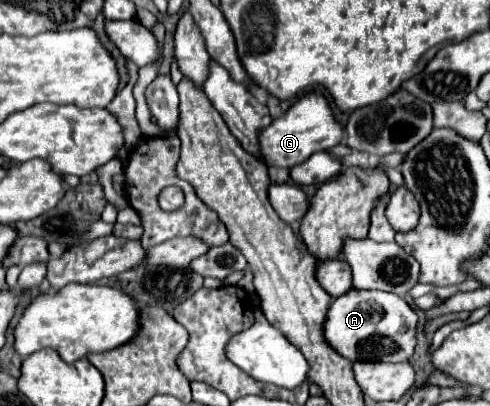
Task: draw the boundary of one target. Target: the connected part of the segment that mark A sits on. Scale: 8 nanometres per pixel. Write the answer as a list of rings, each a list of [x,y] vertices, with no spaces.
[[[352,289],[344,295],[340,295],[338,299],[332,301],[332,305],[328,307],[326,319],[324,319],[324,337],[326,343],[342,357],[346,357],[348,361],[382,361],[382,363],[400,363],[400,361],[408,361],[414,353],[414,345],[416,345],[416,321],[418,315],[414,313],[414,309],[398,295],[394,293],[386,293],[386,291],[360,291],[360,289]]]

